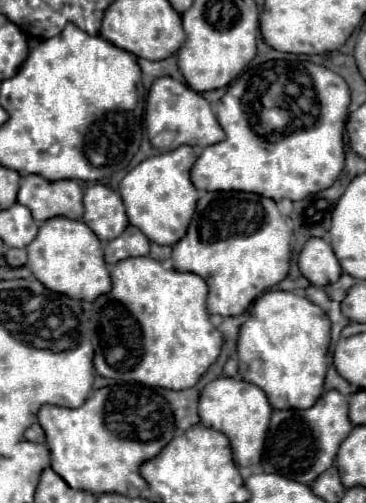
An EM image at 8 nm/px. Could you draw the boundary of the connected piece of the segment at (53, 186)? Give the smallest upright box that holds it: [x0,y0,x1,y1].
[17,174,83,222]

